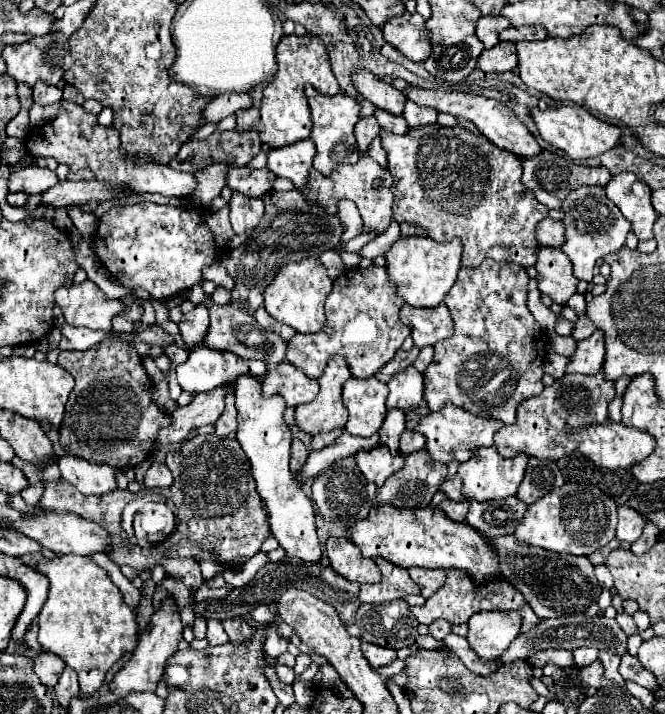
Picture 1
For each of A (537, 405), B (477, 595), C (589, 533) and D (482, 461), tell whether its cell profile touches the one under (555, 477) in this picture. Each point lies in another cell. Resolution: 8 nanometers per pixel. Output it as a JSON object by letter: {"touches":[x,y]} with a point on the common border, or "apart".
{"A":{"touches":[543,458]},"B":"apart","C":{"touches":[545,493]},"D":{"touches":[522,476]}}

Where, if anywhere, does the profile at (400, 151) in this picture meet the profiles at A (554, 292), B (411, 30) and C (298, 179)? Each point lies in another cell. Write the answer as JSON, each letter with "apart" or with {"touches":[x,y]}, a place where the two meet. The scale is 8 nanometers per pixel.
{"A":{"touches":[536,255]},"B":"apart","C":"apart"}

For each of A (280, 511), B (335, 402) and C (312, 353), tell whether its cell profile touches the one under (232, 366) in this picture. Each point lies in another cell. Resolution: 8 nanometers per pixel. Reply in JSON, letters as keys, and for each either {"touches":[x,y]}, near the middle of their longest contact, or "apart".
{"A":{"touches":[246,373]},"B":"apart","C":"apart"}

